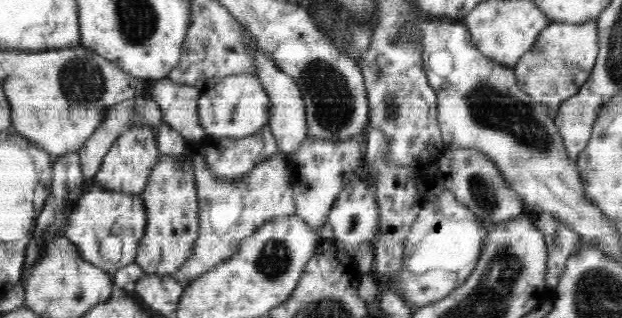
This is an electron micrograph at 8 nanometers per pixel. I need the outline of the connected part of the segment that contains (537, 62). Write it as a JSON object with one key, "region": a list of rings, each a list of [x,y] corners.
{"region":[[[596,21],[577,24],[552,22],[541,31],[531,50],[514,65],[517,87],[545,106],[555,119],[561,103],[575,95],[589,79],[600,51],[598,42]]]}

